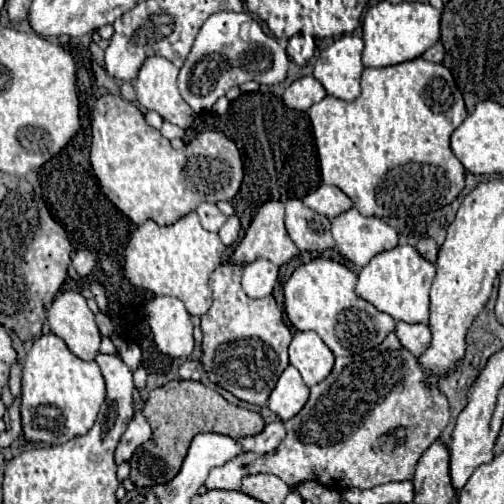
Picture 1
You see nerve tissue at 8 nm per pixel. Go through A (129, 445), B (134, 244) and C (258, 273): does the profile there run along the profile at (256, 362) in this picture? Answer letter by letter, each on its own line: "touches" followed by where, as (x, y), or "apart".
A: apart
B: touches (210, 291)
C: touches (244, 290)

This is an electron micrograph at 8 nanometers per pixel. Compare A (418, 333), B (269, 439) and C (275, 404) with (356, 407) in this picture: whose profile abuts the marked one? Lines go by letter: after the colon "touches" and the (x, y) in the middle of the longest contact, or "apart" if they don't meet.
A: touches (403, 345)
B: touches (275, 447)
C: touches (301, 407)

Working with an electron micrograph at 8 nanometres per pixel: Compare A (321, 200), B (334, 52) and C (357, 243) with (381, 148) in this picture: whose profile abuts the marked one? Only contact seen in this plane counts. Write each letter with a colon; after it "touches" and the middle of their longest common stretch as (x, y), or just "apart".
A: touches (342, 191)
B: touches (355, 97)
C: touches (366, 215)

